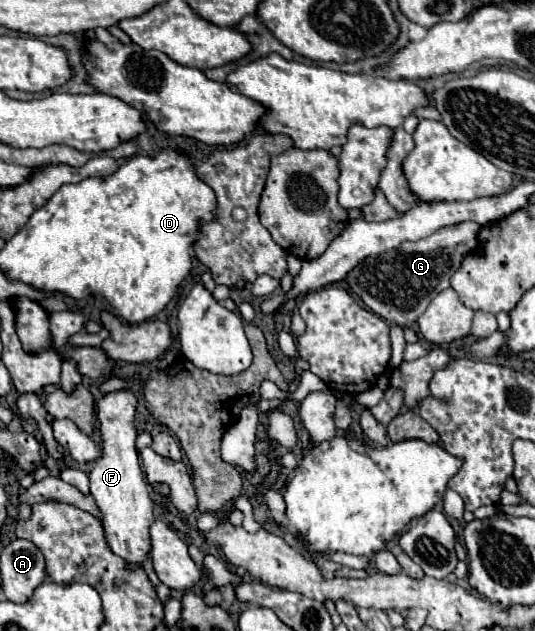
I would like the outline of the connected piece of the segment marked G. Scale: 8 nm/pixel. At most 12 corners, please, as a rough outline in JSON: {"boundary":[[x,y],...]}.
{"boundary":[[477,223],[367,257],[347,289],[409,327],[449,287]]}

